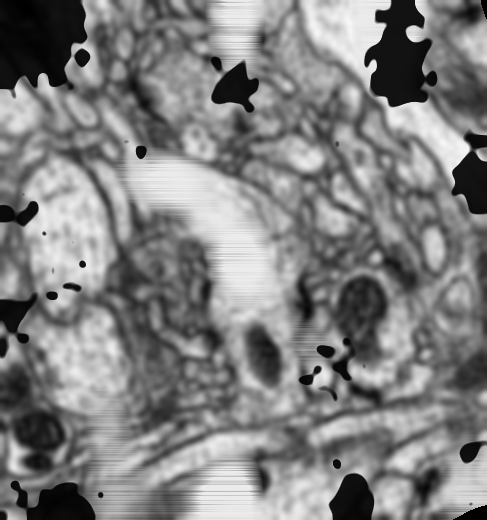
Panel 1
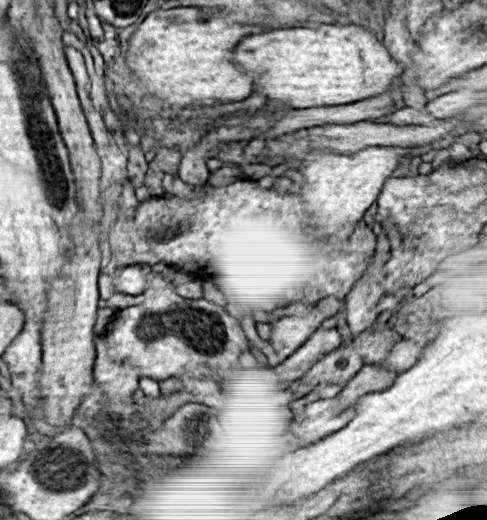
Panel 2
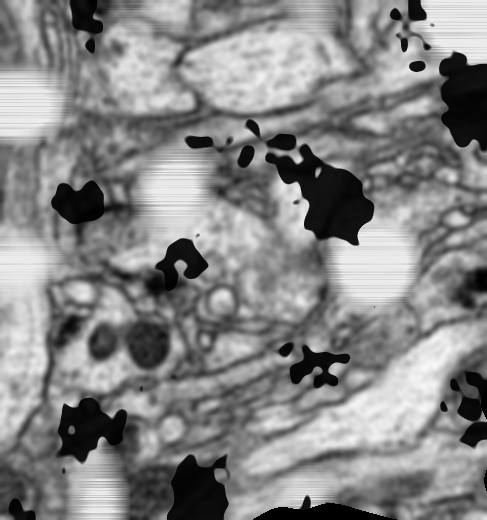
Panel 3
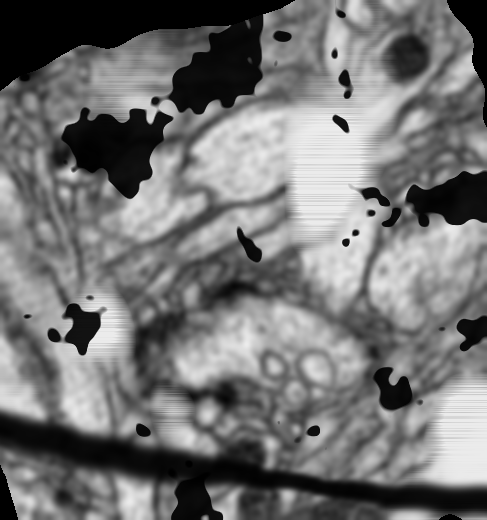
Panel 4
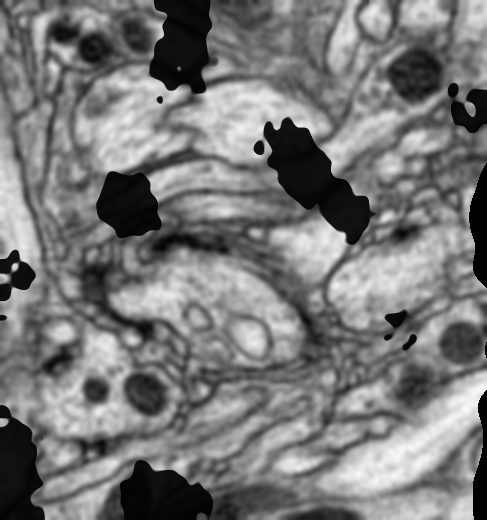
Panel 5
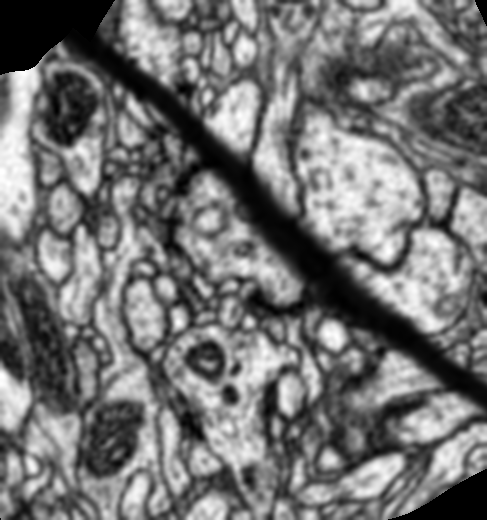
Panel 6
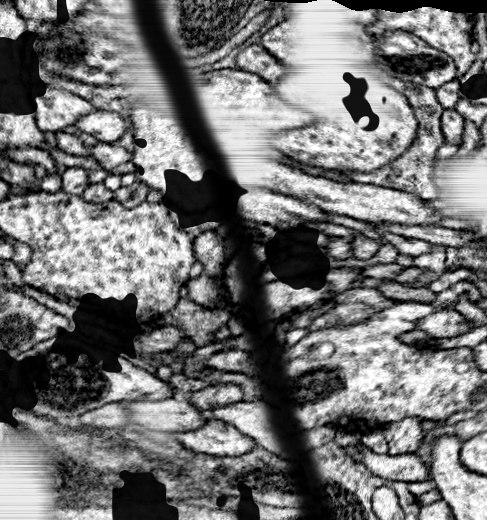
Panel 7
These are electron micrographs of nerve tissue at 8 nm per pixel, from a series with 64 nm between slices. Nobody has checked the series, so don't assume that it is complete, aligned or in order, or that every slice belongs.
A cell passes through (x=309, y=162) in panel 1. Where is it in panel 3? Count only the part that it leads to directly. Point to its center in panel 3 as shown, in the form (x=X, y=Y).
(x=318, y=345)

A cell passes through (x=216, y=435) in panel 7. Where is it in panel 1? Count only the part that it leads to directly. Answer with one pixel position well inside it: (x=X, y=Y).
(x=420, y=171)

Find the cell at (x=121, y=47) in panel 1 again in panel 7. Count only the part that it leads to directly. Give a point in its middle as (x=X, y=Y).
(x=76, y=179)

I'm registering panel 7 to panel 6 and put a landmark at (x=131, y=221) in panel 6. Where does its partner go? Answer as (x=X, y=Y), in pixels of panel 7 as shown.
(x=233, y=365)

